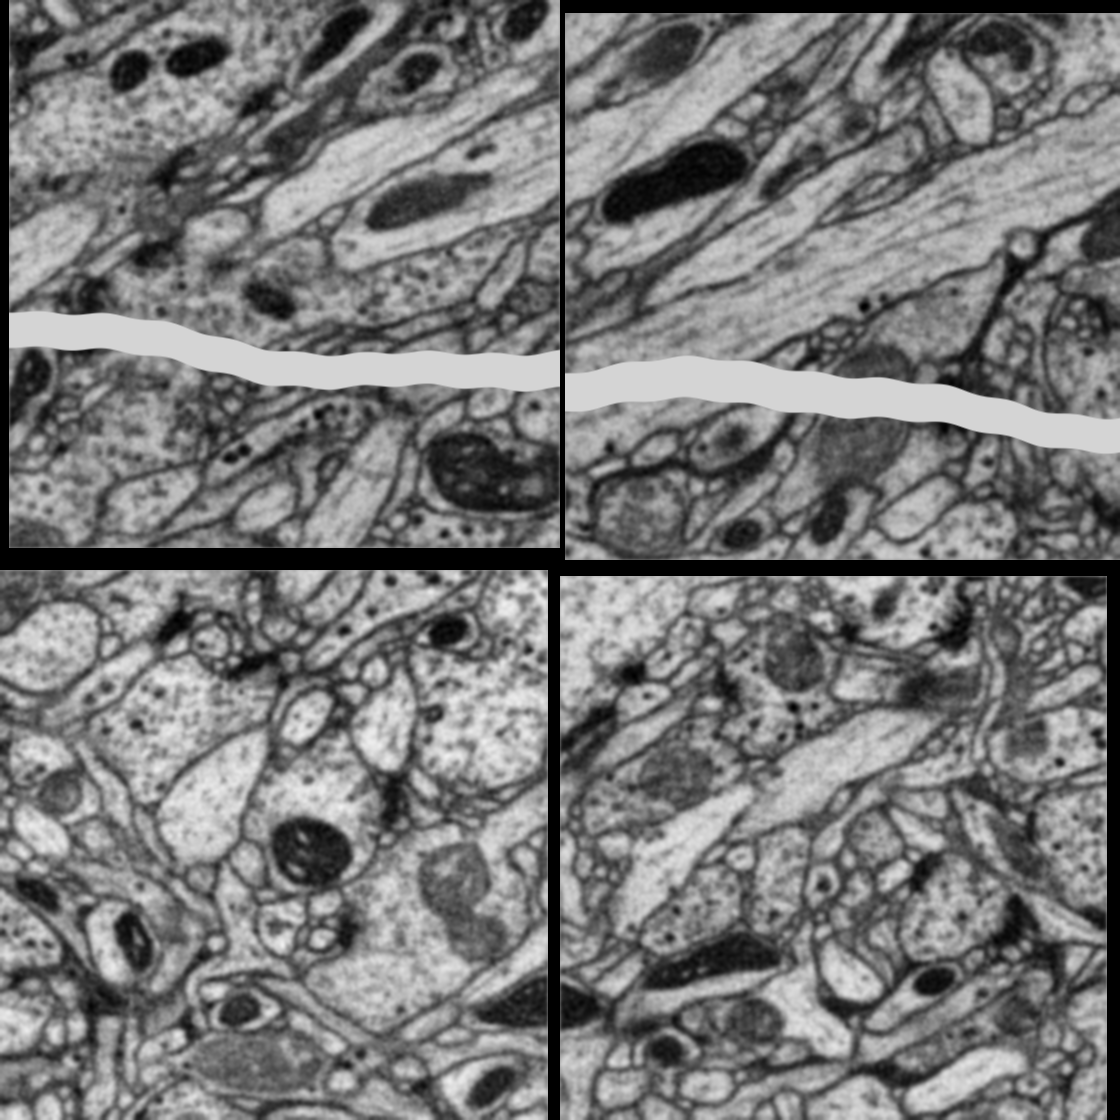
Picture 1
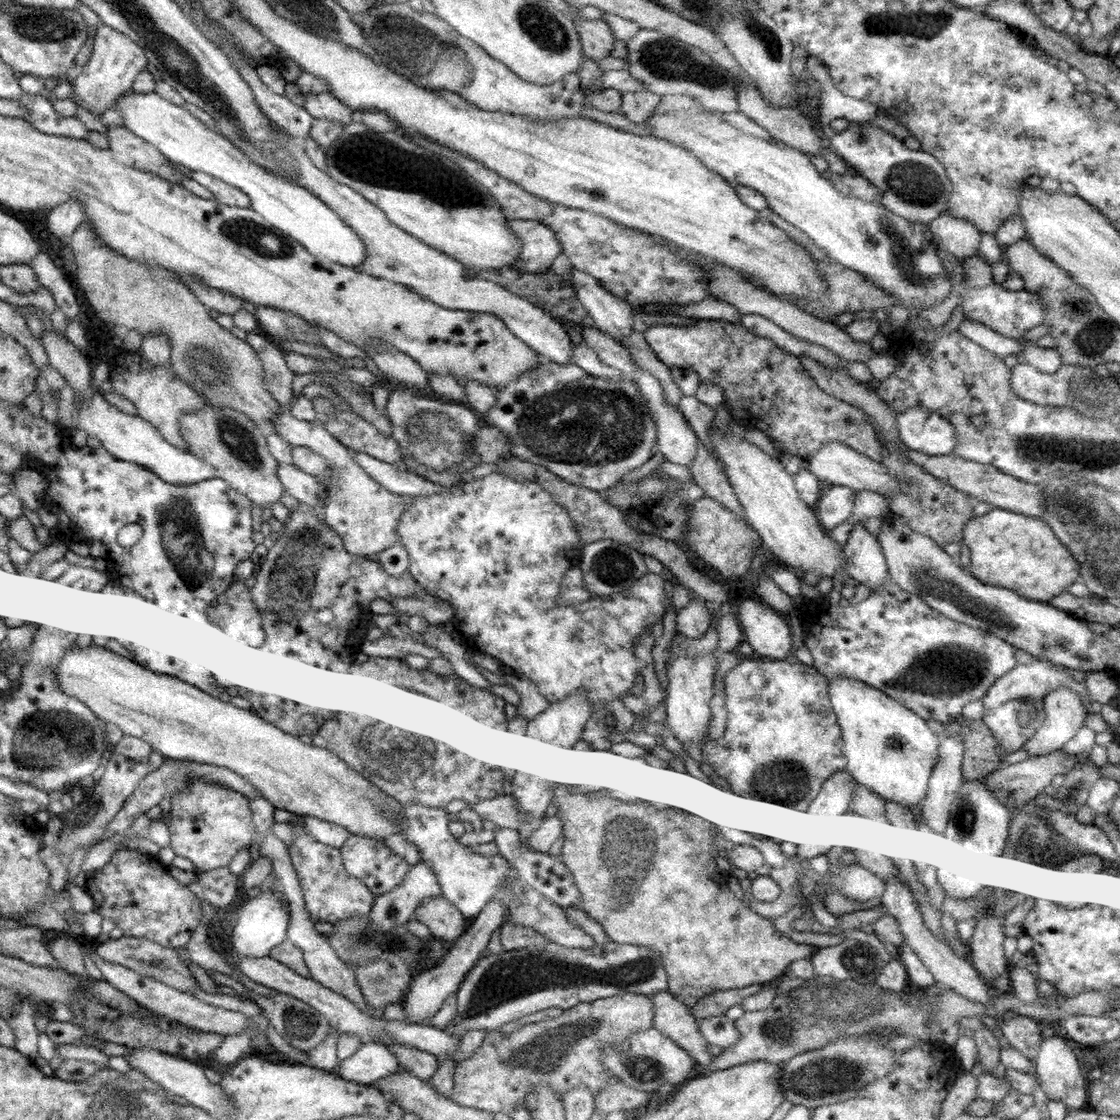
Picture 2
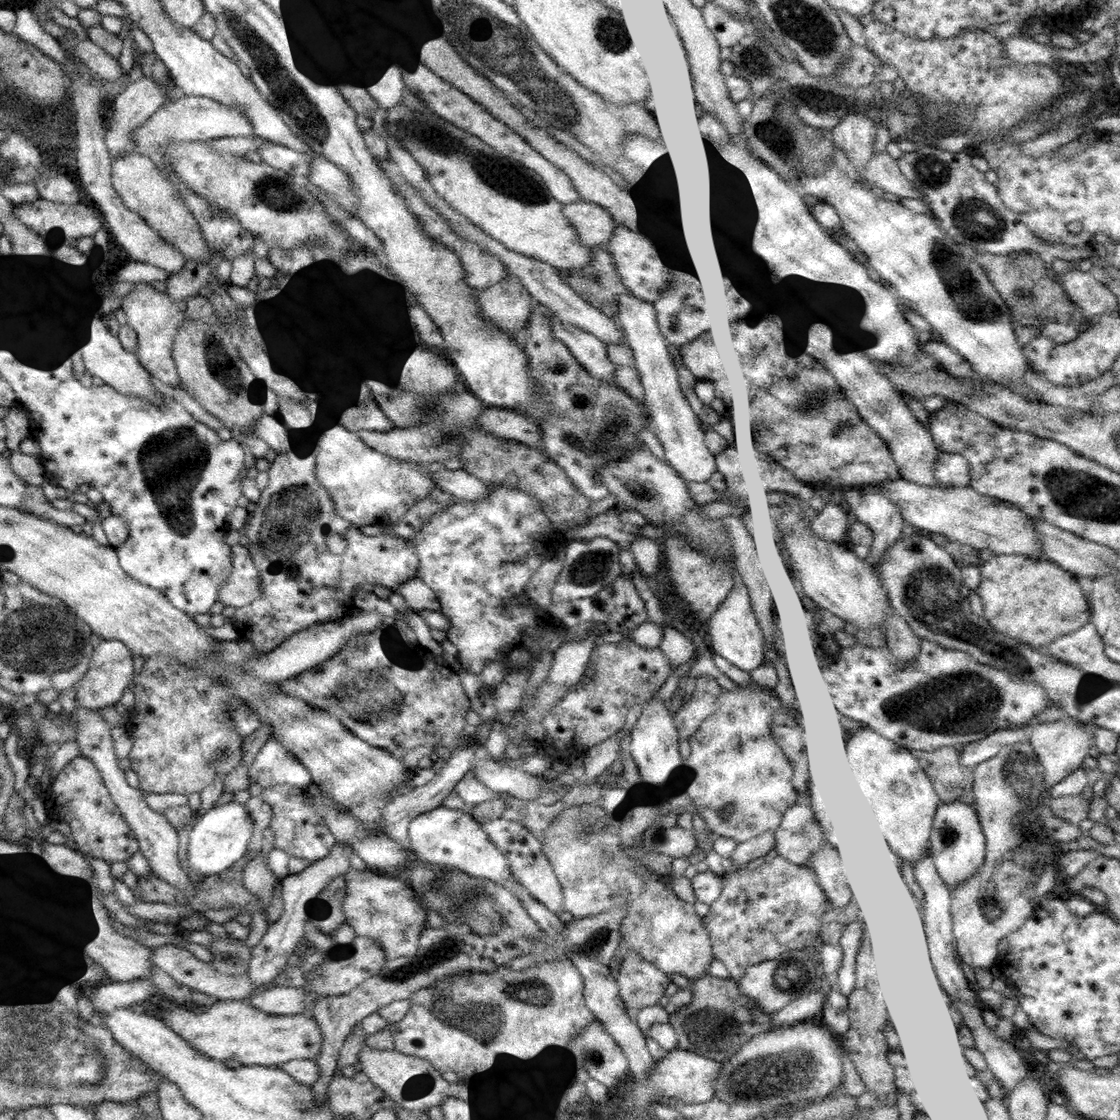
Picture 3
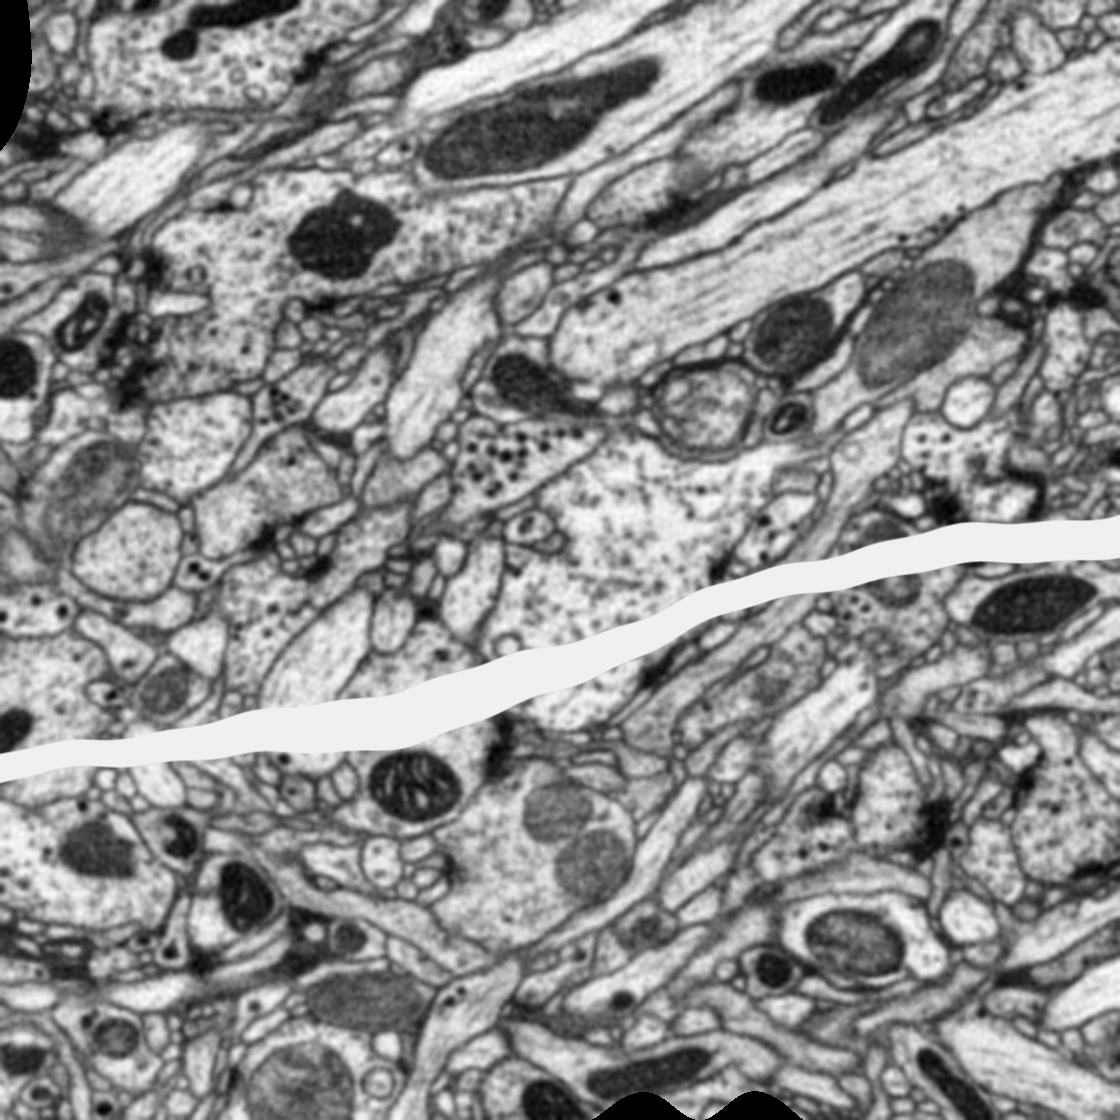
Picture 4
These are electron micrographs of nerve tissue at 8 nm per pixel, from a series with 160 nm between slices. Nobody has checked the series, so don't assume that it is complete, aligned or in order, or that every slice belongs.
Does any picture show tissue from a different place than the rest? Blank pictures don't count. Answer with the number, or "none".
none

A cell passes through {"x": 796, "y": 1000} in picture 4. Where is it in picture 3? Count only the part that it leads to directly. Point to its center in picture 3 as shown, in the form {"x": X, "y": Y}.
{"x": 287, "y": 1001}

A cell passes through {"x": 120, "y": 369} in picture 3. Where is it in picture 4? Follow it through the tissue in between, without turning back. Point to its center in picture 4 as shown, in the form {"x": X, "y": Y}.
{"x": 966, "y": 403}

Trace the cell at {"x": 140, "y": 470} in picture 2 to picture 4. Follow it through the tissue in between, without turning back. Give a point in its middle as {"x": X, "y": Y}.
{"x": 978, "y": 489}

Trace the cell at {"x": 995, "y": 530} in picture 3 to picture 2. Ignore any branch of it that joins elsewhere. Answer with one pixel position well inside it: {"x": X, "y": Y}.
{"x": 838, "y": 465}

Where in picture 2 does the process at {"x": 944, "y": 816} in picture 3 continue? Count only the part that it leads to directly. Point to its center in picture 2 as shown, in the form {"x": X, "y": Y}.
{"x": 977, "y": 828}

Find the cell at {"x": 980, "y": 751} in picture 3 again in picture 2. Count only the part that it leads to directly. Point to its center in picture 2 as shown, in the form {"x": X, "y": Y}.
{"x": 1034, "y": 680}

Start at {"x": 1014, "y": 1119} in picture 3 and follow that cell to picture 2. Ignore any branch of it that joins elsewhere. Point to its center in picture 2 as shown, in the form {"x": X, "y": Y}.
{"x": 1056, "y": 1071}

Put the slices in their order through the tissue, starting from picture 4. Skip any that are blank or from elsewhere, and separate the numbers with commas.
4, 1, 2, 3

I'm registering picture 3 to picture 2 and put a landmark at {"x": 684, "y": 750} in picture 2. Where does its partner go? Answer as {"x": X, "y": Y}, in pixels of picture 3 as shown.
{"x": 645, "y": 760}

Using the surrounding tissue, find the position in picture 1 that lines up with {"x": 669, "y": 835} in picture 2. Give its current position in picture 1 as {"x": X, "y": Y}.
{"x": 414, "y": 875}

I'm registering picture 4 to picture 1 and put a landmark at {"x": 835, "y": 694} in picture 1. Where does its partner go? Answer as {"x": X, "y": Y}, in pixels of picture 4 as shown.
{"x": 932, "y": 612}

